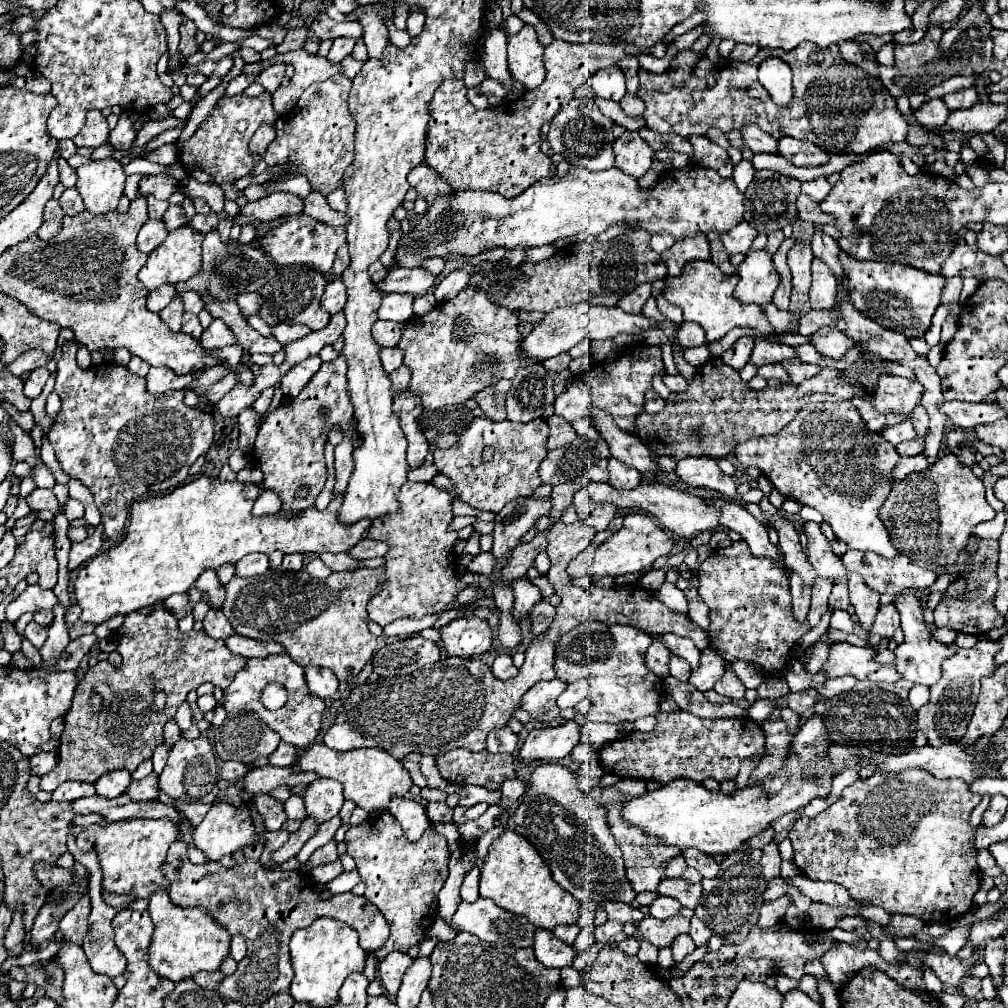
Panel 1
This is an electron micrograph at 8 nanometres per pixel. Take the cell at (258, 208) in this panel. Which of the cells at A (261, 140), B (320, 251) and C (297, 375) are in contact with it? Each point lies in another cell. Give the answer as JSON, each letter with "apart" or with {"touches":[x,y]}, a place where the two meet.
{"A":"apart","B":{"touches":[293,214]},"C":"apart"}

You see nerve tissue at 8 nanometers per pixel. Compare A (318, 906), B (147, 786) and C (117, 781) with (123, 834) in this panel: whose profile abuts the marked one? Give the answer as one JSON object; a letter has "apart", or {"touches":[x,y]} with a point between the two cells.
{"A":{"touches":[164,862]},"B":"apart","C":"apart"}

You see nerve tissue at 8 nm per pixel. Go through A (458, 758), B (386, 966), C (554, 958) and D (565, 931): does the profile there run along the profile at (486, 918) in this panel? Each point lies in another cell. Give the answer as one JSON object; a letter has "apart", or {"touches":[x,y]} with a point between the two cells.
{"A":"apart","B":"apart","C":{"touches":[533,937]},"D":"apart"}

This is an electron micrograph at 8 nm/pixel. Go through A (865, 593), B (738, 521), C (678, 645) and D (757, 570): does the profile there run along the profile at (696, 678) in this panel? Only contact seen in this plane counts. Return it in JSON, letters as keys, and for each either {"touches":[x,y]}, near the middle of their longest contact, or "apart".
{"A":"apart","B":"apart","C":{"touches":[699,662]},"D":{"touches":[721,658]}}

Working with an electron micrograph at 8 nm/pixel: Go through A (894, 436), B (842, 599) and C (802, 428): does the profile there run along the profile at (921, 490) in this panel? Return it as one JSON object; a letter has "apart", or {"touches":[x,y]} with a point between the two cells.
{"A":"apart","B":"apart","C":{"touches":[884,524]}}

